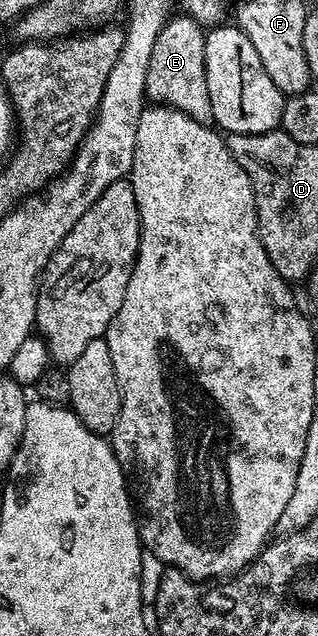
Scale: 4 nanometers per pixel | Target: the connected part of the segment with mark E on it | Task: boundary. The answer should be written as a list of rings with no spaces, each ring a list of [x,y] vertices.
[[[176,16],[166,20],[159,30],[159,38],[155,38],[151,62],[147,66],[145,94],[153,104],[168,104],[201,124],[209,124],[213,119],[213,111],[211,94],[207,94],[205,32],[192,16]]]

